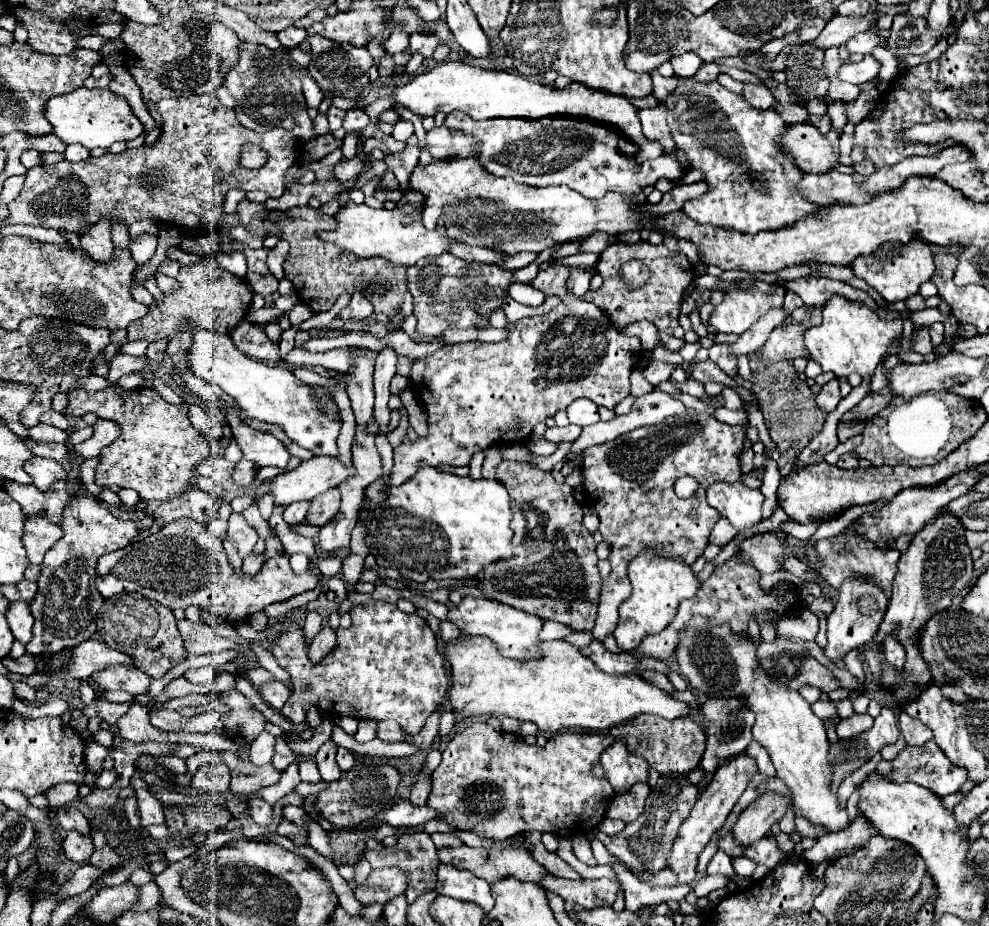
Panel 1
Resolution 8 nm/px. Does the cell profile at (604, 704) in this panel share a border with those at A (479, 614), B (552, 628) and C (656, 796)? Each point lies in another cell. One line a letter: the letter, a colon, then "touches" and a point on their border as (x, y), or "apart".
A: touches (500, 653)
B: touches (551, 640)
C: apart

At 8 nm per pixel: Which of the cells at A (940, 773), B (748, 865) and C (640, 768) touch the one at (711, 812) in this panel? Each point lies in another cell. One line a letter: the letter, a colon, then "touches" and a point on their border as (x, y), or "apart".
A: apart
B: apart
C: apart

